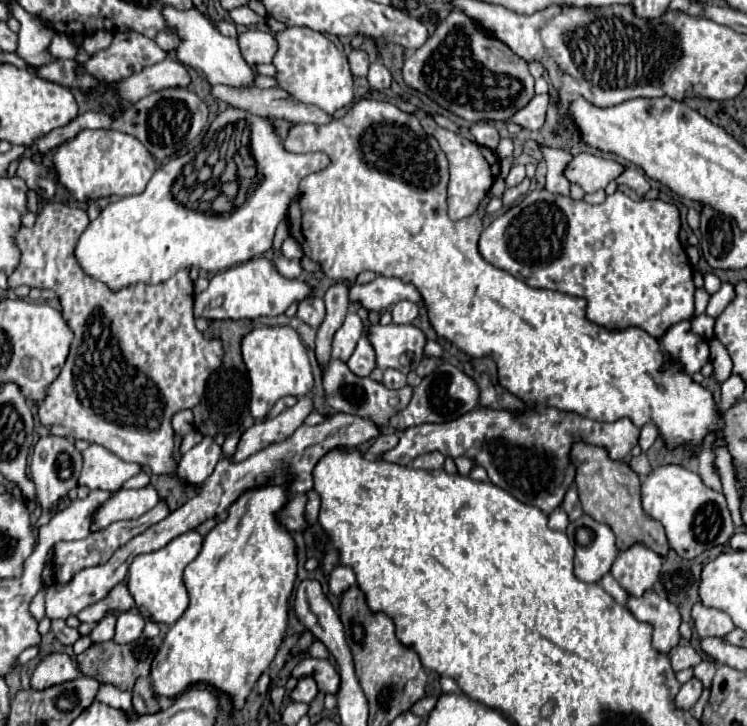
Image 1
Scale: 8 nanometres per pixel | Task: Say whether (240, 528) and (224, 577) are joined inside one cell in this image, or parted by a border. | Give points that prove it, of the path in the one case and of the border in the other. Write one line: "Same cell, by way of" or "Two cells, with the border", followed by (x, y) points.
Same cell, by way of (239, 543), (228, 557)

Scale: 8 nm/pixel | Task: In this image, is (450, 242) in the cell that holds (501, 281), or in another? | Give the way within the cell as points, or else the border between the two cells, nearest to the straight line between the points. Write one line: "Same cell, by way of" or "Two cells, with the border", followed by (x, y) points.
Same cell, by way of (494, 284), (460, 269)

